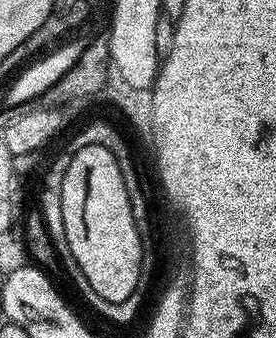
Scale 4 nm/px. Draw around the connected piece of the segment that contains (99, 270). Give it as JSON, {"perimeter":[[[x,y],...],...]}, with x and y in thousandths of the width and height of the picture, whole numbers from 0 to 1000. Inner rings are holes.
{"perimeter":[[[319,426],[257,450],[239,512],[225,524],[225,666],[239,689],[239,716],[254,722],[254,749],[283,772],[304,820],[326,831],[341,867],[384,891],[457,891],[475,870],[504,864],[507,814],[522,802],[518,713],[475,627],[471,580],[442,530],[442,506],[413,453],[370,429]]]}

